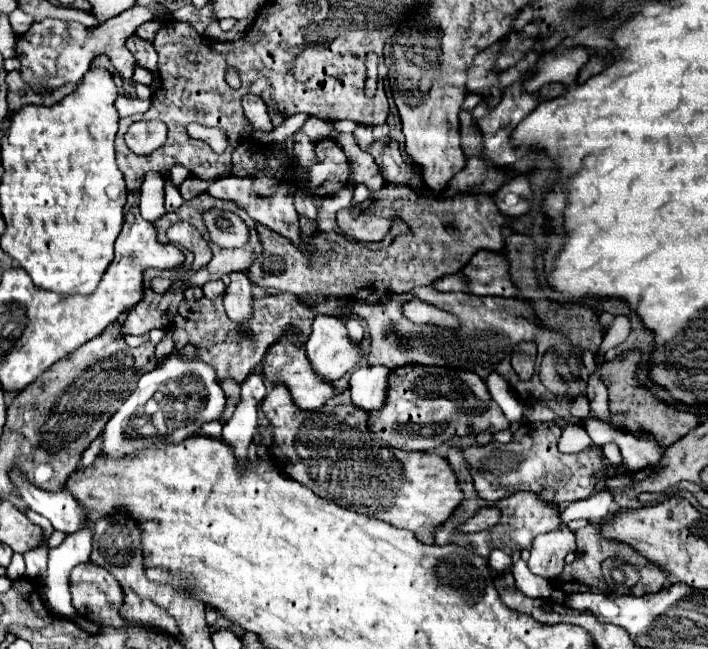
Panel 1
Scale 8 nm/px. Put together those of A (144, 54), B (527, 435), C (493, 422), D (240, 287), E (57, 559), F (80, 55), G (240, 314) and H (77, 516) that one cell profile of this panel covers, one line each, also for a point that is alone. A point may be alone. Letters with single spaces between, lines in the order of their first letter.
A
B
C
D G
E
F
H

